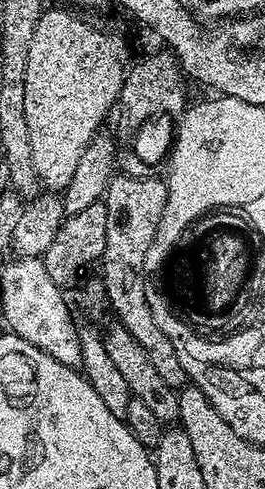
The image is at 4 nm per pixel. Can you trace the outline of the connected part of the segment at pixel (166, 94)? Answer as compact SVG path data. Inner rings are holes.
M170 51L149 53L146 57L141 57L137 62L135 61L128 66L125 82L117 96L119 112L116 114L116 117L118 116L118 134L116 133L116 136L118 138L121 136L125 143L132 142L139 129L152 117L165 114L173 119L184 113L187 108L185 89L181 86L183 74L180 65L177 64L177 56L174 53Z

